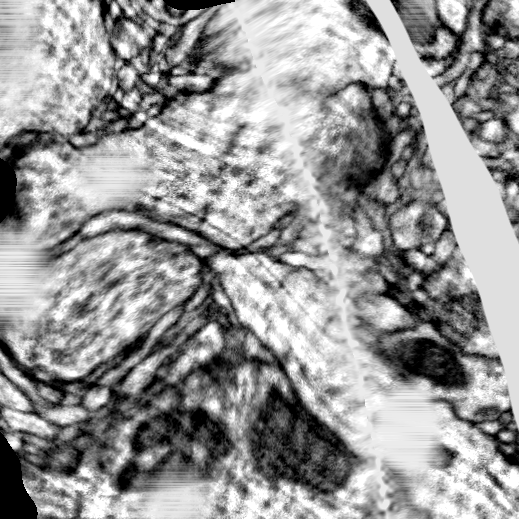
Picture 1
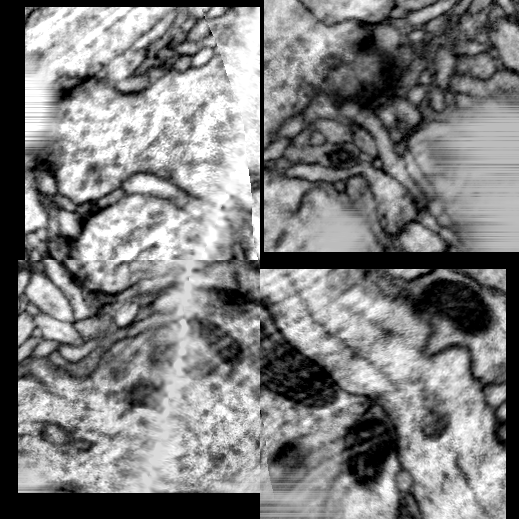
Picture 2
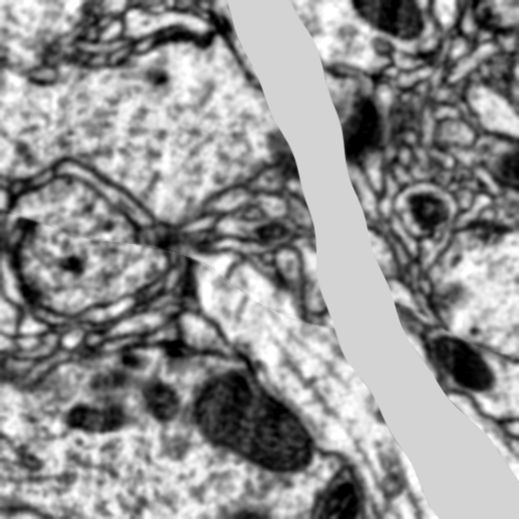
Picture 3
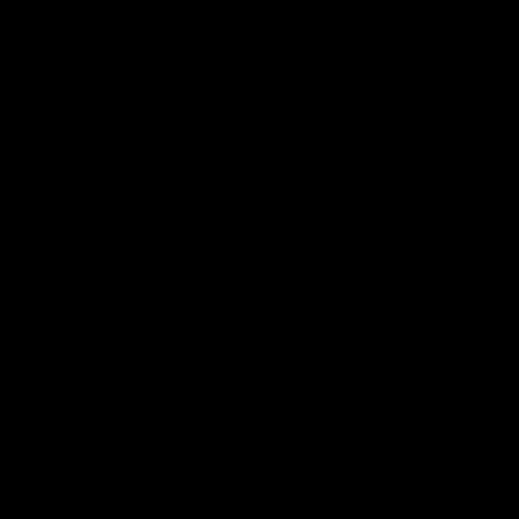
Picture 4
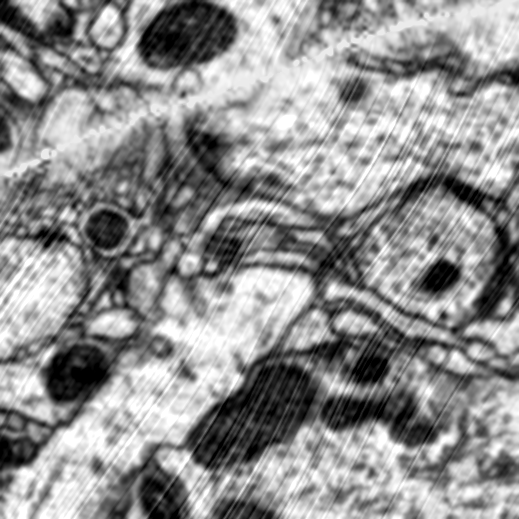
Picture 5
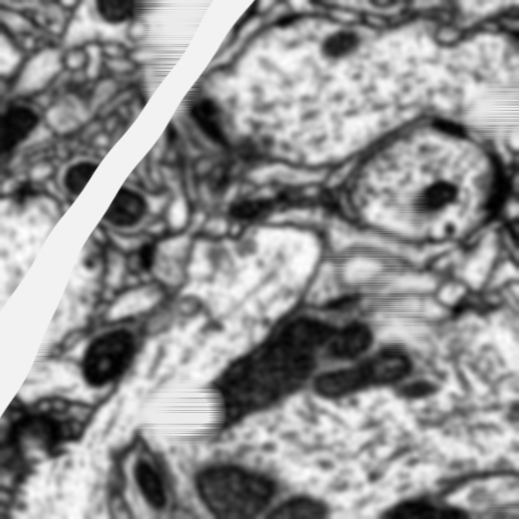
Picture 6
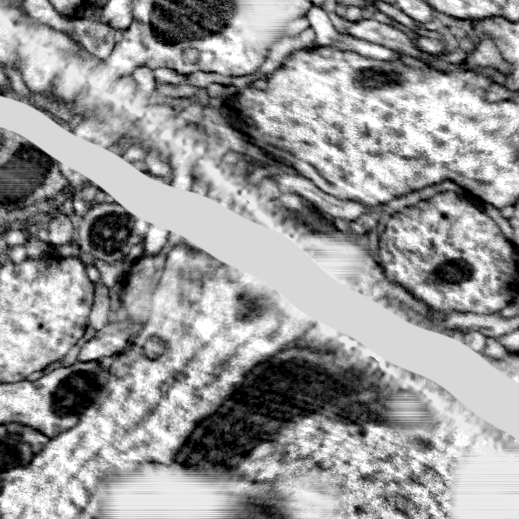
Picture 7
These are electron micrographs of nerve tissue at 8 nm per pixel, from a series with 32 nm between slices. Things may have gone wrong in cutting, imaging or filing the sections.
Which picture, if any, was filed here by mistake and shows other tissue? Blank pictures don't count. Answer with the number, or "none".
none

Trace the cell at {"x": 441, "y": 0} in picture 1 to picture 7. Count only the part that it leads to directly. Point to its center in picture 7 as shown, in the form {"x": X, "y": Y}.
{"x": 117, "y": 12}

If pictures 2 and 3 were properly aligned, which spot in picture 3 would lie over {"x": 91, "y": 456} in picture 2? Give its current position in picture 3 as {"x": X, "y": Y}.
{"x": 40, "y": 475}

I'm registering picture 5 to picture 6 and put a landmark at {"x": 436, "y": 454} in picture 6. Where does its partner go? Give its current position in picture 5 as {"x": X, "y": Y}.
{"x": 408, "y": 504}

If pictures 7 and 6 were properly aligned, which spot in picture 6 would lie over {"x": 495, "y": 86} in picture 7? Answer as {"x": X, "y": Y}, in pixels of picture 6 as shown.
{"x": 447, "y": 26}

